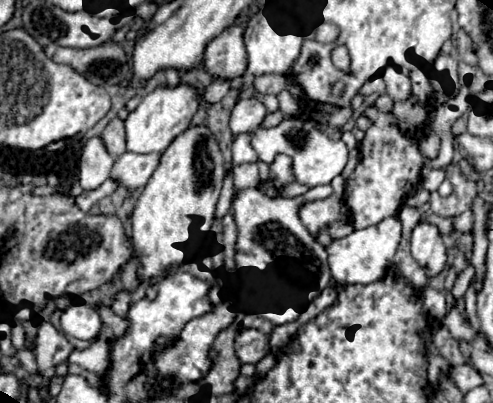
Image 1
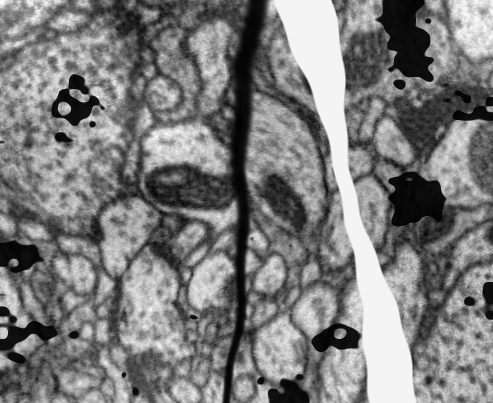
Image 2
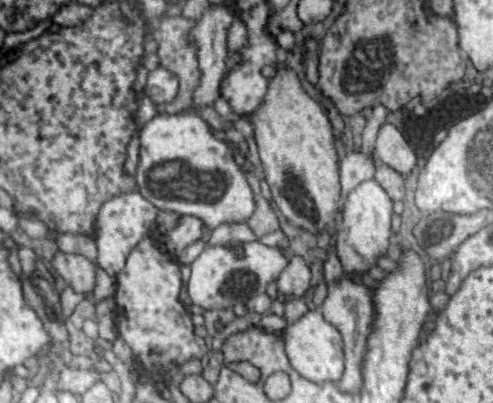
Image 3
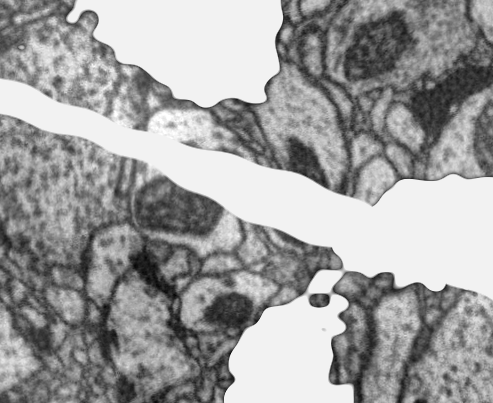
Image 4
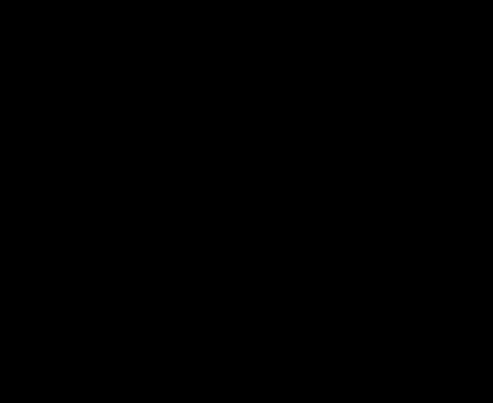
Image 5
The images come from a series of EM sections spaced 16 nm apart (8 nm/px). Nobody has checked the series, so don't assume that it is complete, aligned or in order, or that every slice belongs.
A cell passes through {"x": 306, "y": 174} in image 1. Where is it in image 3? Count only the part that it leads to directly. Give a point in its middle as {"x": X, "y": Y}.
{"x": 218, "y": 280}

